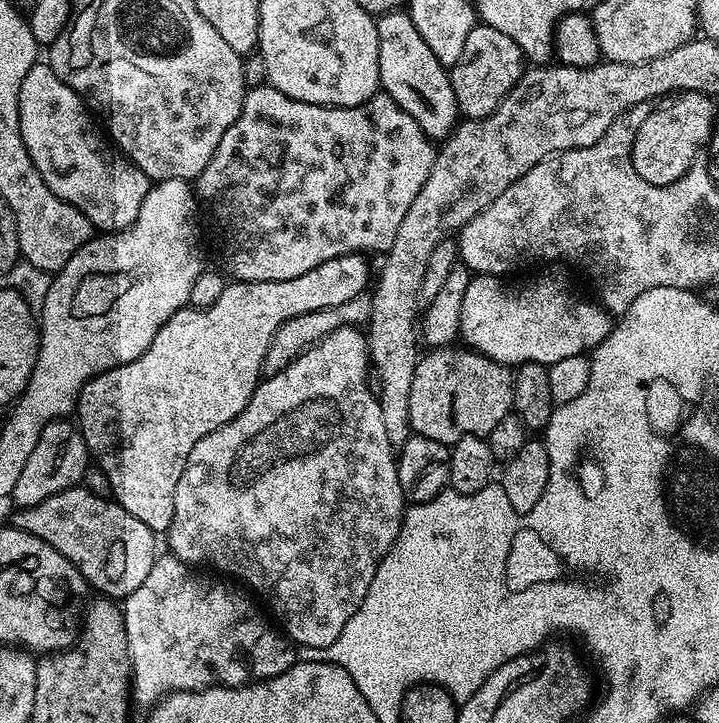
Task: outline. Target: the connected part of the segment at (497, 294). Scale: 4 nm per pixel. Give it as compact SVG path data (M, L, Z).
M473 275L466 286L466 298L462 298L460 336L473 352L480 352L500 364L519 366L538 362L553 364L562 358L574 358L591 353L612 333L614 320L599 303L583 300L570 285L556 276L540 276L536 284L508 284L499 276Z

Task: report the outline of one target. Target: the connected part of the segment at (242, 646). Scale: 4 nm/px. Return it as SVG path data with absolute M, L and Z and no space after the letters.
M157 555L142 586L123 597L135 699L156 702L170 692L210 688L216 672L228 672L236 684L267 680L297 663L293 641L268 625L269 617L252 605L247 591L227 588L215 575L196 577L192 572L177 556Z

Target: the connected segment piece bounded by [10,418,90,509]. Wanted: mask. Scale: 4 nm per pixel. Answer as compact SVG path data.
M64 418L53 420L42 430L38 446L34 446L18 482L14 482L10 500L11 503L16 503L17 509L38 506L38 502L46 502L46 498L67 488L77 487L83 481L84 473L90 467L90 453L79 427L75 423L67 424L68 422Z

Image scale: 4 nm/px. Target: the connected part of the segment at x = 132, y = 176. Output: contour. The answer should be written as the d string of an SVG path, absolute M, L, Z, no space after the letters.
M47 63L33 64L22 78L20 133L38 174L58 198L80 211L93 229L104 234L121 232L138 218L150 181L138 165L109 143L95 123L80 95Z

